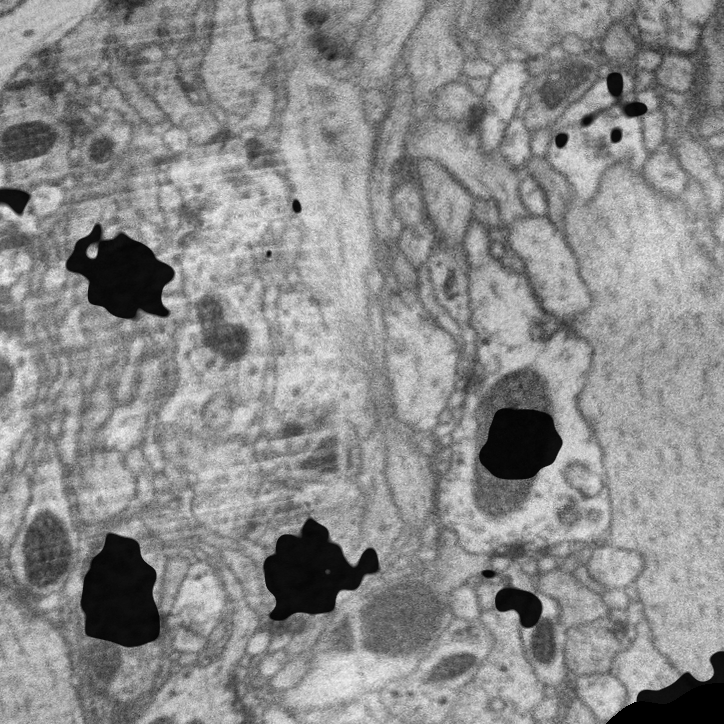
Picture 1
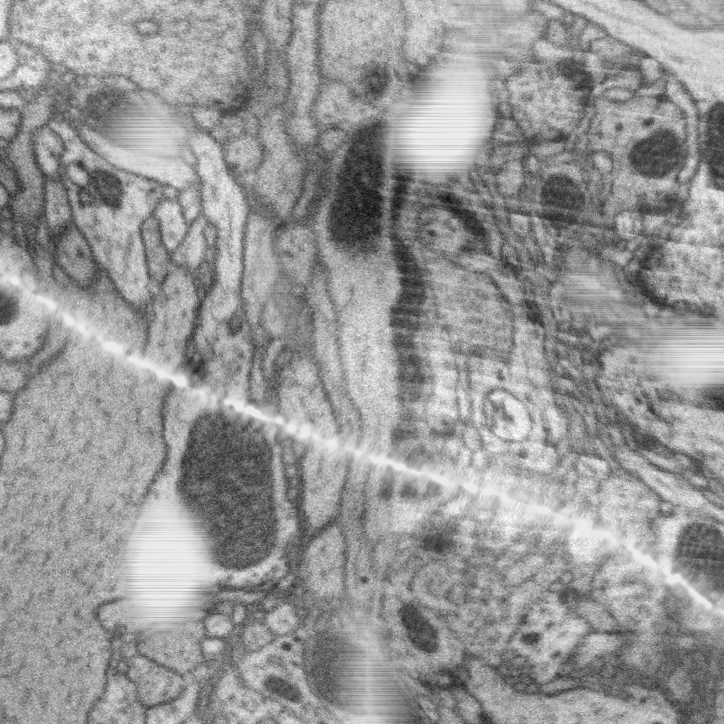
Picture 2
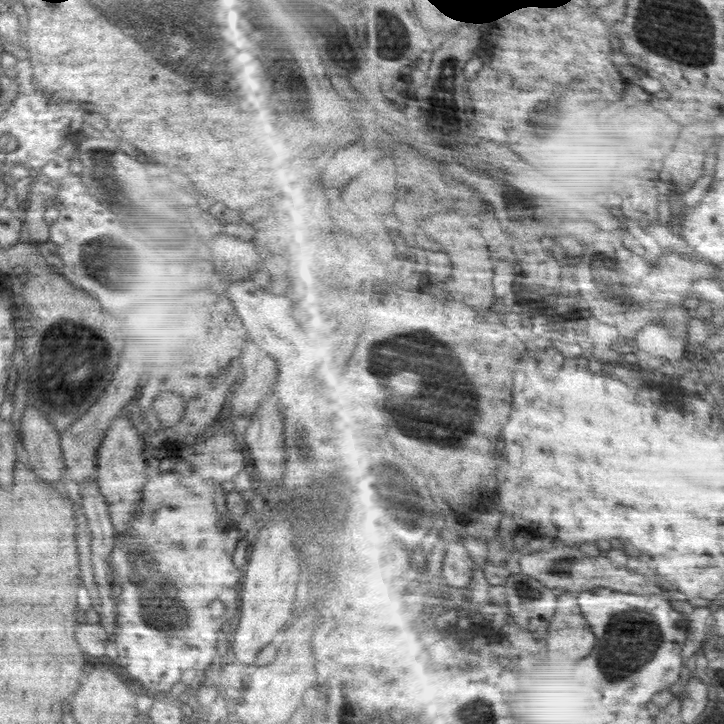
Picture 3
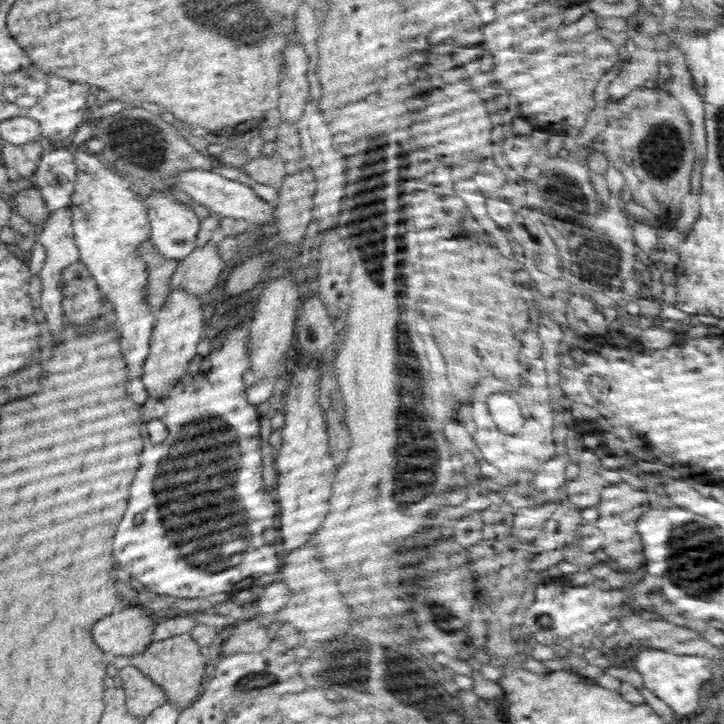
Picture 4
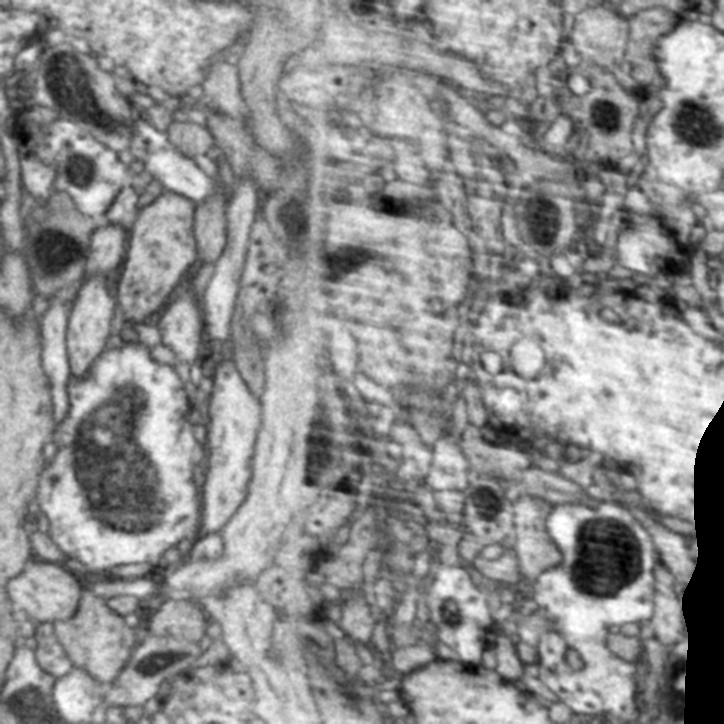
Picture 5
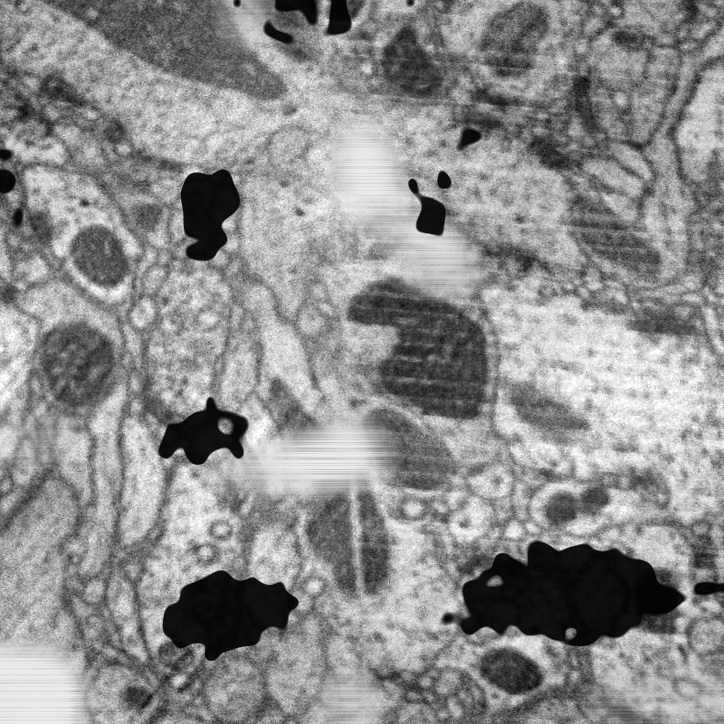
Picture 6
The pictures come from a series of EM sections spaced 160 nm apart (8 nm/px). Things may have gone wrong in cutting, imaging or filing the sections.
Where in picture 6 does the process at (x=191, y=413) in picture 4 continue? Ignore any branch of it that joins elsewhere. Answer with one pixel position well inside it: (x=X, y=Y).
(x=174, y=581)

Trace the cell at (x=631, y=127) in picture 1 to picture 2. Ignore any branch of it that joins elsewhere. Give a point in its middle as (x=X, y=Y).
(x=110, y=220)

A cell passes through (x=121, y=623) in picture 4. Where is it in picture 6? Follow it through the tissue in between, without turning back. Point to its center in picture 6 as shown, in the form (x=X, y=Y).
(x=120, y=701)

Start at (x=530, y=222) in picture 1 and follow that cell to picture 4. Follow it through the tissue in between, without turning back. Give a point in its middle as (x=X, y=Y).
(x=179, y=326)

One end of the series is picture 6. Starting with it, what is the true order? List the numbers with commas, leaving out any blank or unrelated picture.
6, 3, 5, 4, 2, 1

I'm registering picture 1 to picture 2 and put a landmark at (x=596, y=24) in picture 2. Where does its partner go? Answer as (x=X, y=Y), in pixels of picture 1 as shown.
(x=94, y=2)

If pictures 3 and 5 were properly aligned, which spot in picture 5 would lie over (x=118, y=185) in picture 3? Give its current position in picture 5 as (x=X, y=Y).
(x=81, y=88)

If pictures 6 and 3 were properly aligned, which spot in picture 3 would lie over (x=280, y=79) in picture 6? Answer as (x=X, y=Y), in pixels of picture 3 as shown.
(x=328, y=112)

